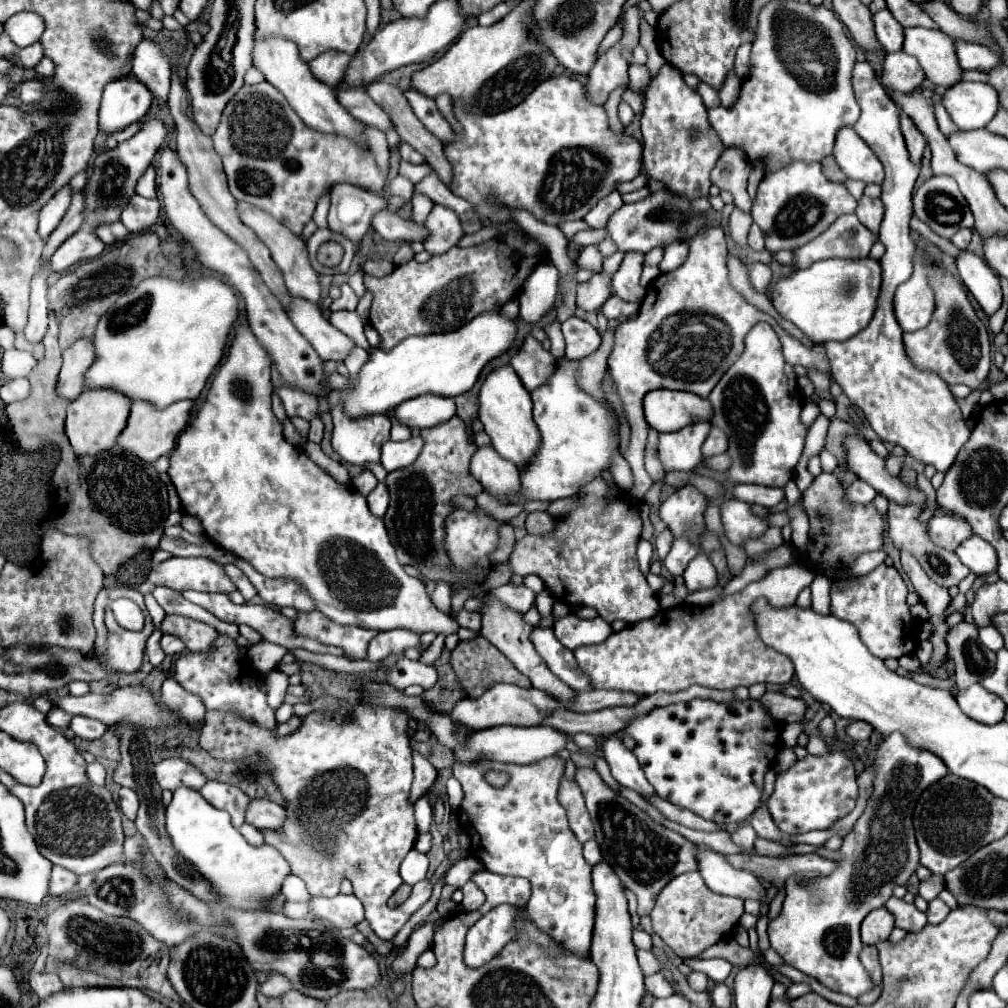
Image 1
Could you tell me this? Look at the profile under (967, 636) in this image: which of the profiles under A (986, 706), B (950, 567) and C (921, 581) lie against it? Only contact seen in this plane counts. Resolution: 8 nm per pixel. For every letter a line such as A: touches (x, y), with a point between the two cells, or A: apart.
A: touches (968, 686)
B: apart
C: touches (946, 645)

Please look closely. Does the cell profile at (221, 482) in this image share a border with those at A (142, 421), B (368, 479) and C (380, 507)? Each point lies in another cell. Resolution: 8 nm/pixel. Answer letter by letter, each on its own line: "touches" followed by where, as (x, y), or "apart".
A: touches (178, 436)
B: touches (357, 491)
C: touches (371, 511)

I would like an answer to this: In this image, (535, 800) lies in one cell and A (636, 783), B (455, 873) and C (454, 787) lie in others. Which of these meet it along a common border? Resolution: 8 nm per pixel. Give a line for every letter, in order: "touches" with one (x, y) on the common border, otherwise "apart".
A: apart
B: touches (478, 859)
C: touches (461, 790)

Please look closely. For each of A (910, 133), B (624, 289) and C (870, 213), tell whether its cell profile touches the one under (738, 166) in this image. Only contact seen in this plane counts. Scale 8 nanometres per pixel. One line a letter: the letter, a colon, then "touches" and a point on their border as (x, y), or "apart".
A: apart
B: apart
C: apart

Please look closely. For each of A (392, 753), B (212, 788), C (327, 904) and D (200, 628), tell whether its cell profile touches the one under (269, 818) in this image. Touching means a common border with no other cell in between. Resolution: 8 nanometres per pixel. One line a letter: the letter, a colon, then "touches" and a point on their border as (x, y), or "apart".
A: touches (281, 825)
B: touches (245, 810)
C: apart
D: apart

